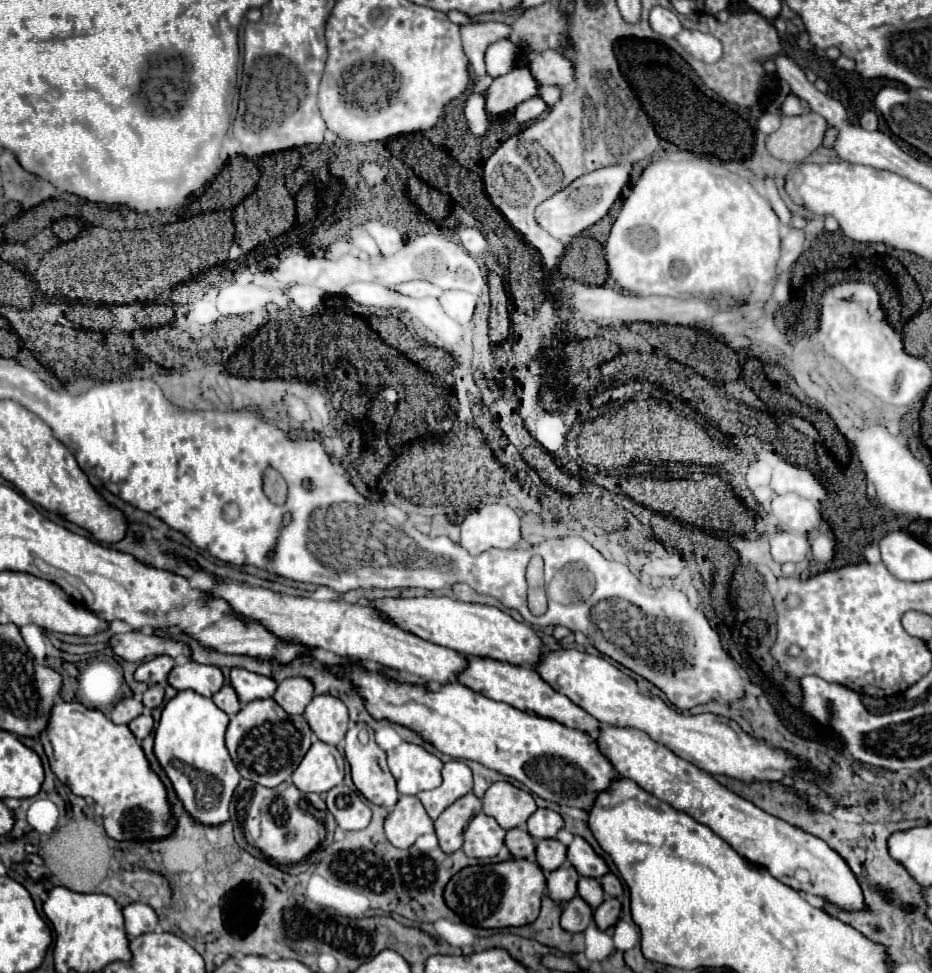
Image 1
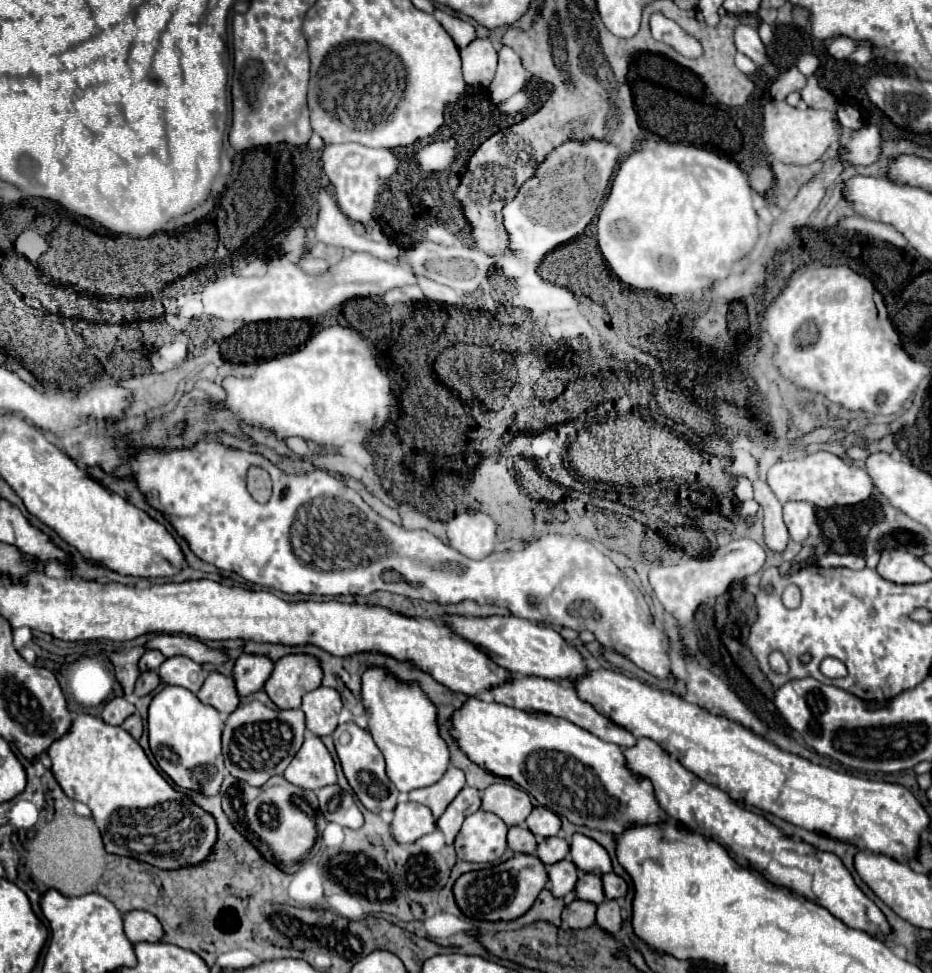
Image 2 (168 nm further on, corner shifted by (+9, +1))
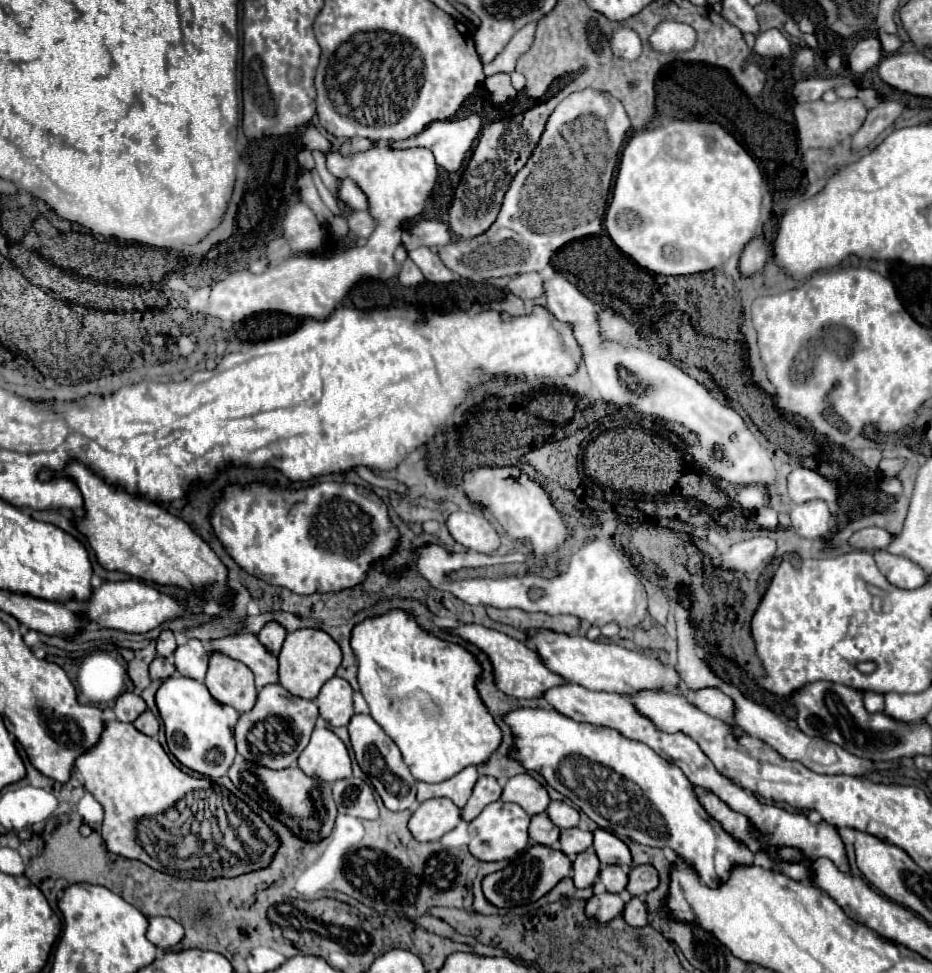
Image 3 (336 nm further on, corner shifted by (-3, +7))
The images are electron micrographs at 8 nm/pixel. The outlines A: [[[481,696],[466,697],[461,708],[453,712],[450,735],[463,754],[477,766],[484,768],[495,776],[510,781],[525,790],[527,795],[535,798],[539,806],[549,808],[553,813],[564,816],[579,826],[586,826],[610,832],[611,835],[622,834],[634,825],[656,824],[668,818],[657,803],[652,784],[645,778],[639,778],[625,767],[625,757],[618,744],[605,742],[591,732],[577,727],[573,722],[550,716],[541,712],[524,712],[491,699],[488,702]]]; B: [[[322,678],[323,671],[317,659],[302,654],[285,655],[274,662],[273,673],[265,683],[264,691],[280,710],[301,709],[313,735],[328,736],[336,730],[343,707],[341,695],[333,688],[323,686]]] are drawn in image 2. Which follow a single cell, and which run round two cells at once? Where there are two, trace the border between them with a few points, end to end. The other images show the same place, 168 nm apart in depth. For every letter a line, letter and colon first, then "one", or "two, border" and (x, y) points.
A: one
B: two, border (321, 685), (311, 689), (301, 698), (300, 708)

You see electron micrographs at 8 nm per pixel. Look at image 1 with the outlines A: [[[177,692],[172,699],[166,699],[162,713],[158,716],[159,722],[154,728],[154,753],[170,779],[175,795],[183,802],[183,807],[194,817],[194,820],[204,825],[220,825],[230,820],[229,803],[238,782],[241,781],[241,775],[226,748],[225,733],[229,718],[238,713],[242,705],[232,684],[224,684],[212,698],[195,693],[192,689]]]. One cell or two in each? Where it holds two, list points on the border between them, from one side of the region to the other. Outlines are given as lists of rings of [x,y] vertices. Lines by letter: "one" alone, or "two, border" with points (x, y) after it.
A: two, border (212, 698), (220, 708), (229, 717)

